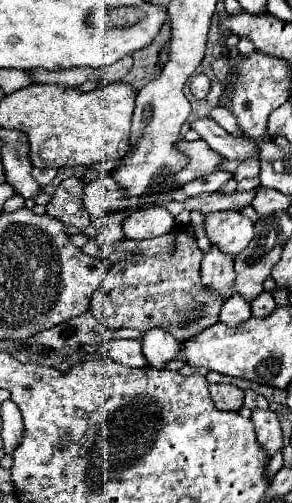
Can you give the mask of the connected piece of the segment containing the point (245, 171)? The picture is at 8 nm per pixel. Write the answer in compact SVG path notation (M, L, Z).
M257 160L249 161L243 164L239 164L239 168L233 172L232 177L241 182L241 180L247 180L257 178L260 175L260 162Z

